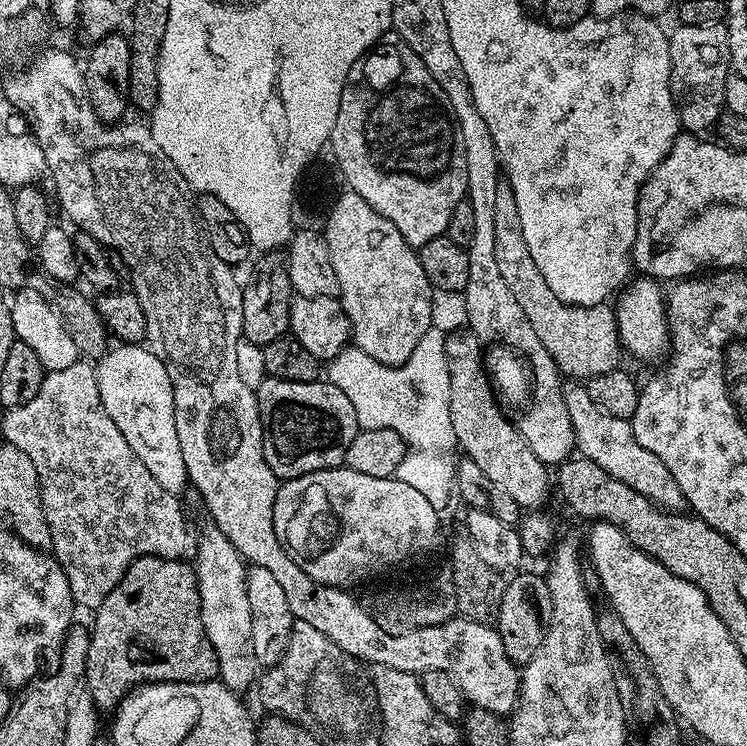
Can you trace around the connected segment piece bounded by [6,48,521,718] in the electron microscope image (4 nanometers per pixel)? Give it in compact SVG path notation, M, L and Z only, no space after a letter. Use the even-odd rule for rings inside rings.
M52 48L49 52L41 51L36 61L29 66L28 72L20 72L12 81L7 82L7 94L10 96L16 92L16 99L12 101L17 109L28 108L28 116L32 119L31 131L34 133L36 140L41 144L42 150L45 151L45 160L48 163L48 171L50 173L51 187L58 184L84 184L84 196L64 196L64 202L59 207L63 214L69 216L77 225L77 229L89 232L96 241L103 244L105 248L111 250L117 257L118 255L124 259L126 267L132 271L132 284L130 284L131 291L135 292L138 302L142 302L142 314L146 314L146 344L152 349L154 355L159 358L166 366L166 374L170 374L170 382L174 390L174 426L178 426L178 446L182 446L182 462L186 462L186 470L188 471L188 479L191 487L196 487L198 495L204 499L204 504L208 507L208 512L212 515L211 523L218 530L222 530L222 534L226 534L226 538L230 538L230 542L234 542L234 550L238 550L238 554L245 562L251 566L262 566L265 570L270 570L270 574L274 574L274 578L278 578L278 582L282 586L282 590L286 590L286 602L290 602L290 610L295 619L302 622L310 622L310 626L314 626L314 630L319 630L321 634L326 634L326 638L330 638L330 642L334 642L342 650L346 650L346 654L350 654L355 660L363 662L368 666L379 666L382 668L393 668L394 670L402 670L403 672L421 673L426 670L442 670L446 674L450 674L450 678L454 678L454 682L460 688L460 692L464 695L465 701L469 705L484 710L490 710L494 715L504 718L513 711L514 698L520 695L520 674L521 669L512 663L512 660L506 654L506 650L502 646L502 638L496 632L492 624L479 624L476 620L469 620L467 618L453 618L439 624L438 626L426 626L418 630L410 630L406 634L390 634L386 630L382 630L382 626L378 626L378 622L374 622L371 611L367 607L364 608L351 595L351 591L343 588L332 588L329 584L320 584L316 580L310 578L310 574L306 574L294 563L288 556L288 552L280 544L279 538L276 536L274 530L274 498L276 497L276 489L278 487L278 478L274 474L274 470L270 470L270 466L264 457L262 450L262 428L256 428L256 436L252 436L252 444L242 444L240 450L234 454L234 460L224 460L218 458L216 454L208 452L208 442L206 442L206 422L198 422L200 418L194 420L186 420L186 416L194 416L192 408L190 408L190 378L200 378L200 370L216 370L218 366L218 358L220 358L220 348L222 348L222 322L220 322L220 310L218 310L218 302L214 296L214 290L210 286L210 278L208 278L208 268L206 268L206 260L204 260L204 244L208 240L208 234L204 230L203 224L200 223L199 215L194 207L193 197L190 195L190 189L185 184L184 179L178 174L178 170L174 166L174 162L170 162L170 158L166 158L166 154L162 154L162 146L158 146L158 142L154 142L151 134L146 135L146 128L140 124L128 124L129 122L117 122L115 124L104 124L98 118L98 114L94 110L94 106L88 97L86 90L86 82L84 81L84 73L82 71L81 61L76 61L74 57L68 52L63 52L60 48Z

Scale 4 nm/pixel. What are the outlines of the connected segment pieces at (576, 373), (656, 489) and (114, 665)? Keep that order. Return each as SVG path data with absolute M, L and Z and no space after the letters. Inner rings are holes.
M501 182L494 194L494 254L498 258L498 270L502 270L502 278L506 278L506 286L510 286L514 298L518 298L518 306L522 306L526 318L530 318L538 342L546 346L550 358L565 377L591 378L614 371L622 357L615 311L607 303L589 308L564 304L554 290L546 286L546 278L538 274L538 266L534 266L534 258L530 258L530 250L526 250L522 222L518 222L518 206L514 206L512 188L506 182Z
M580 382L569 383L564 388L564 401L566 402L566 414L572 423L572 433L576 436L575 451L581 457L606 470L618 482L626 482L630 490L642 494L651 504L656 505L661 510L680 510L685 507L682 490L678 490L678 482L670 475L670 470L662 466L662 462L655 454L650 454L646 446L638 446L638 442L632 433L632 425L622 418L614 418L606 414L590 398L587 387Z
M143 556L129 566L126 574L94 609L92 636L87 637L88 652L84 656L86 688L97 709L115 710L120 701L142 684L153 682L198 682L215 680L220 675L218 654L210 644L206 626L202 624L202 602L196 569L187 560L167 560L161 556Z

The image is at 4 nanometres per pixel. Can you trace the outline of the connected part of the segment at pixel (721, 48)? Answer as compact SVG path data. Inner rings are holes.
M727 23L714 26L686 26L680 24L671 29L668 38L670 50L670 86L672 97L676 103L676 110L680 113L680 126L688 134L704 134L717 123L725 107L724 91L730 75L728 67L728 26Z

